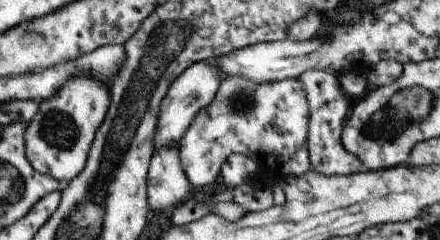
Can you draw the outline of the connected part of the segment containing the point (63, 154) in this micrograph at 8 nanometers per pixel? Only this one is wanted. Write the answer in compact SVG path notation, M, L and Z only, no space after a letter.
M77 73L51 99L39 101L39 111L24 133L25 153L36 172L69 183L85 167L91 143L111 103L111 86Z

